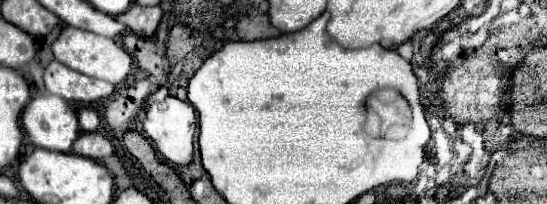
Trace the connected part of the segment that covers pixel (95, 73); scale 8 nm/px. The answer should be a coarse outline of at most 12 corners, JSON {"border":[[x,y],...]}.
{"border":[[66,26],[56,60],[112,84],[132,58],[112,38]]}

